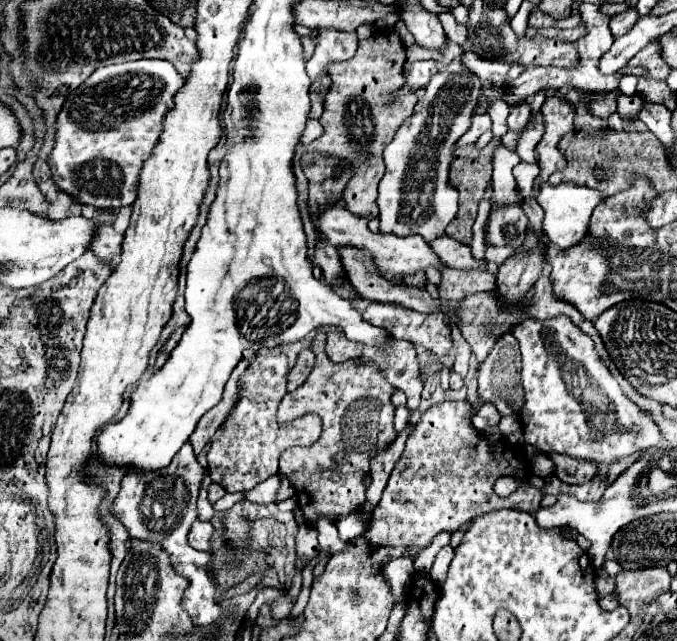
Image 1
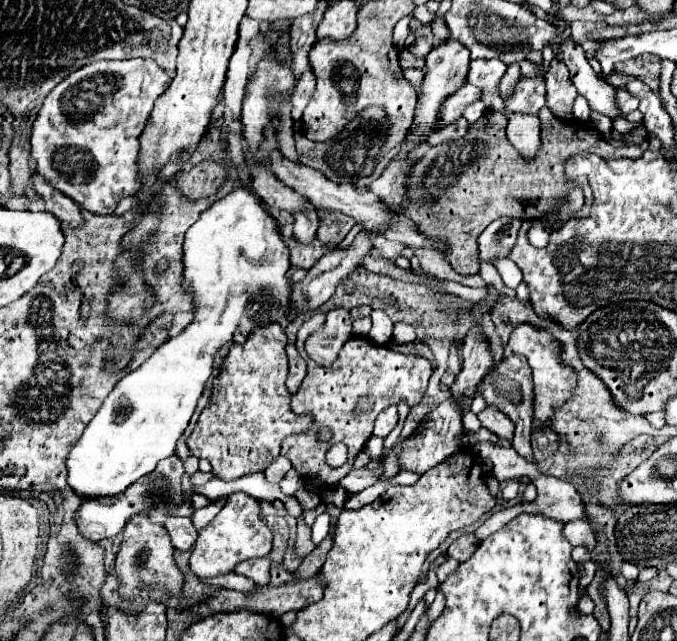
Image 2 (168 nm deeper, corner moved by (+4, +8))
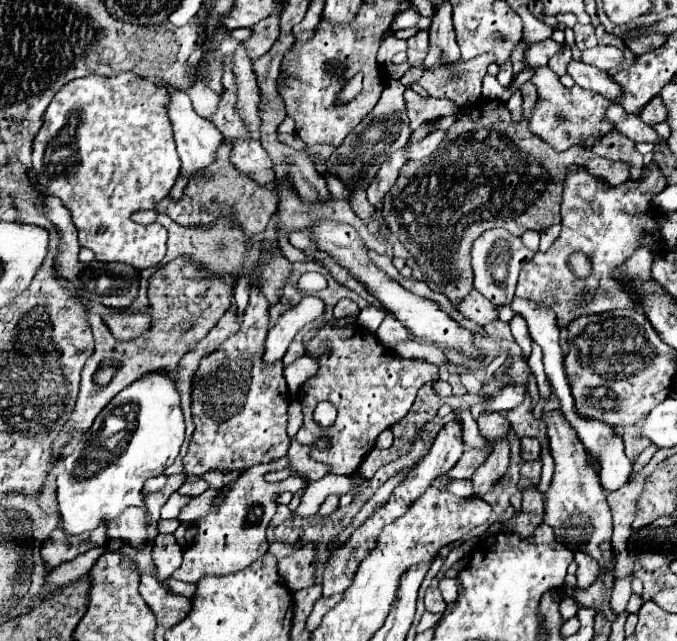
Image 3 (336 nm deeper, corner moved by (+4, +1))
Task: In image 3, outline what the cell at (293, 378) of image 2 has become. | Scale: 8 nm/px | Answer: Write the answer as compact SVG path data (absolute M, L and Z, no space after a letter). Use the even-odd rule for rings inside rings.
M293 341L291 343L291 347L289 347L289 351L285 353L285 357L283 357L283 365L289 365L289 363L293 363L295 359L299 359L301 355L305 353L305 347L303 347L303 343L299 343L299 341Z

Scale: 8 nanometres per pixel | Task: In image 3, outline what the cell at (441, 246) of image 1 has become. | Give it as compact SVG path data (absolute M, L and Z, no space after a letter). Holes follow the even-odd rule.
M235 139L229 159L239 171L251 175L261 185L275 181L273 163L257 139Z

